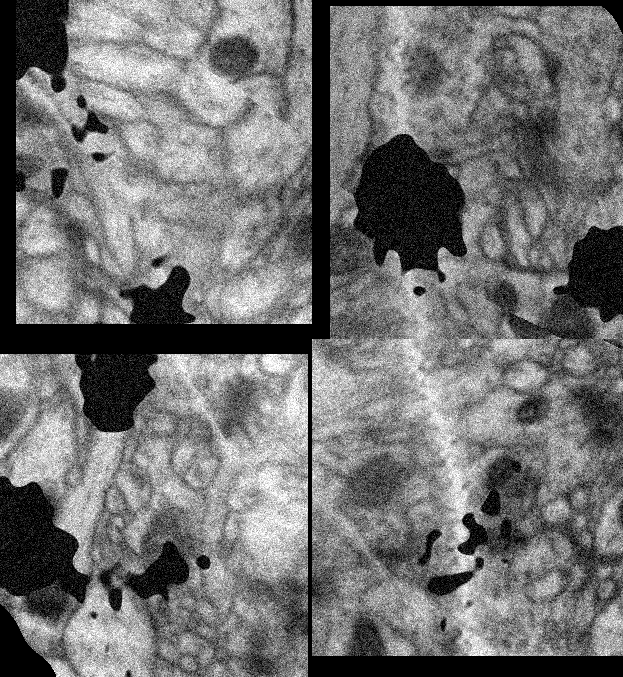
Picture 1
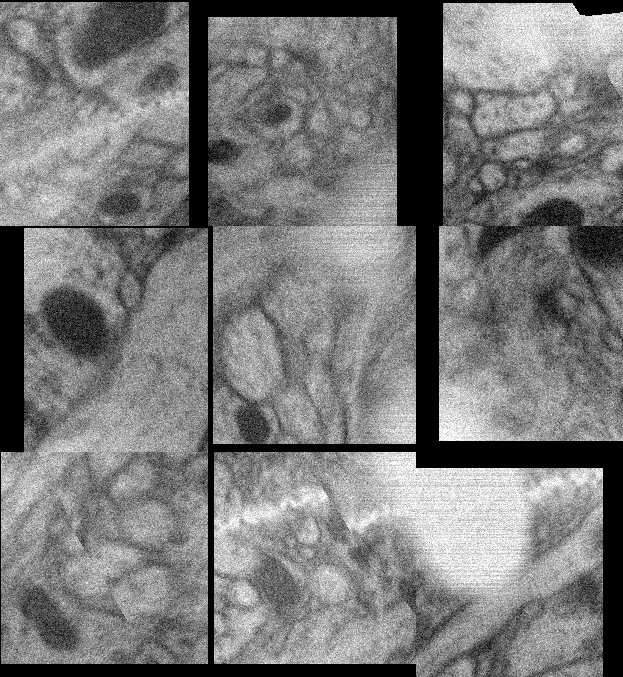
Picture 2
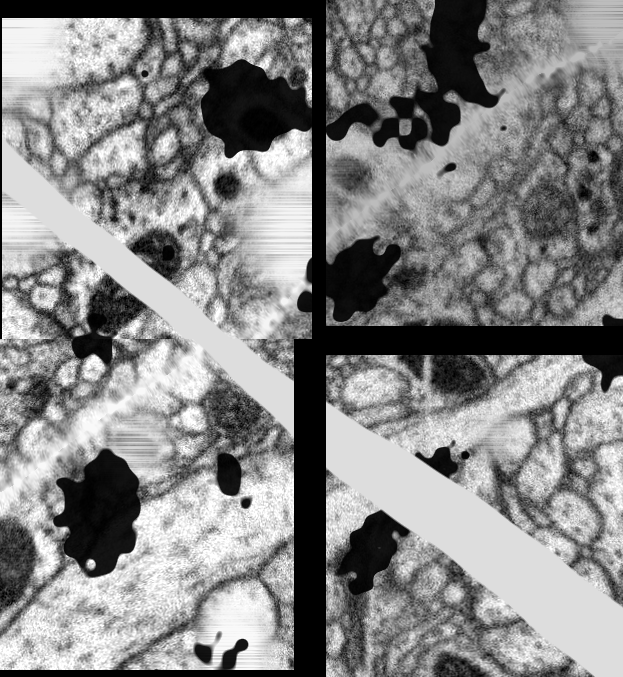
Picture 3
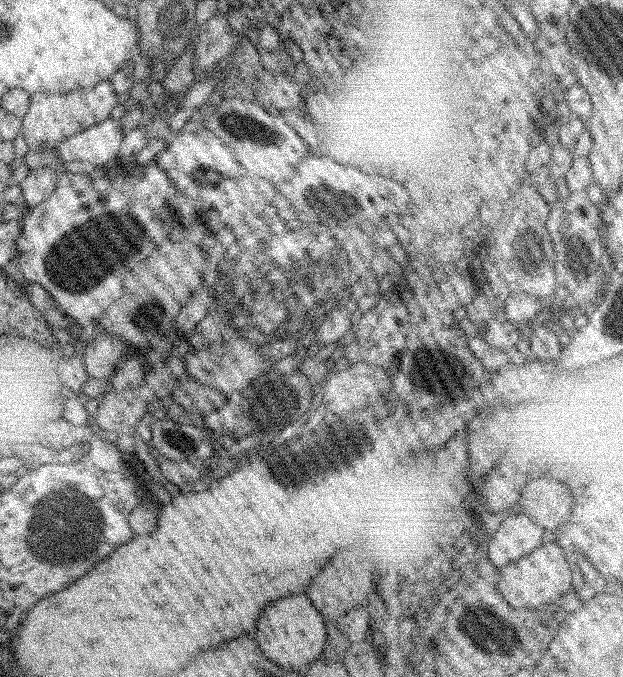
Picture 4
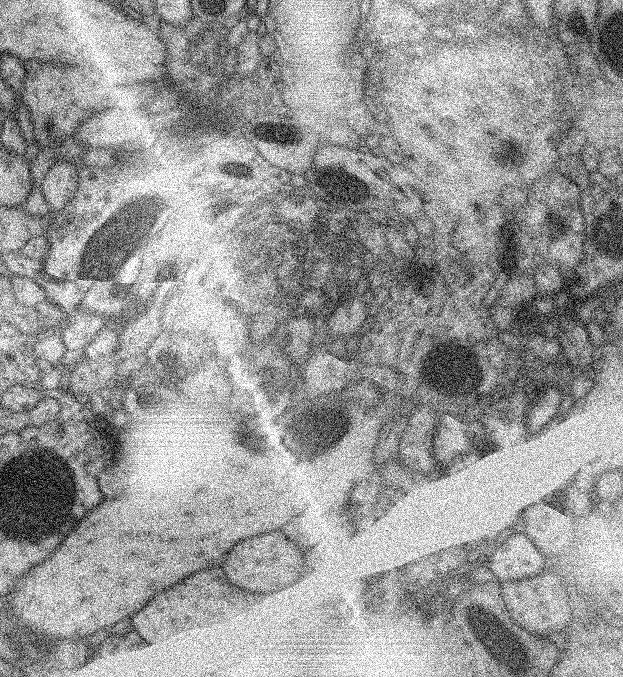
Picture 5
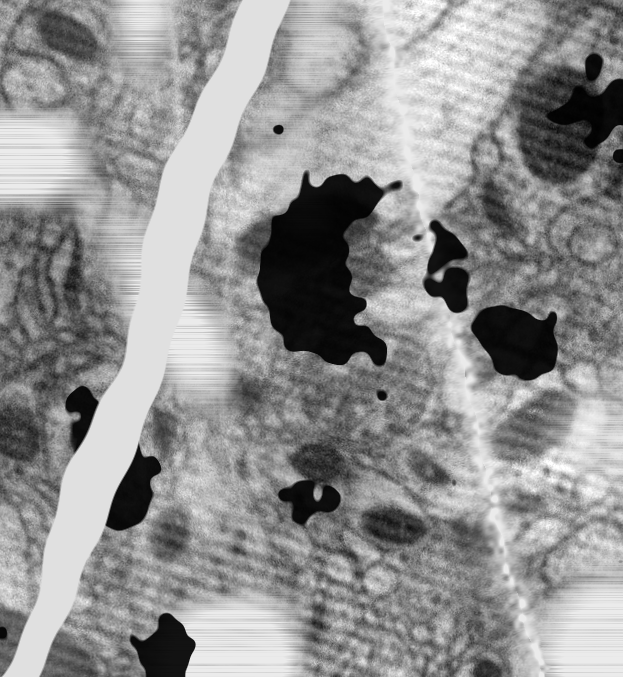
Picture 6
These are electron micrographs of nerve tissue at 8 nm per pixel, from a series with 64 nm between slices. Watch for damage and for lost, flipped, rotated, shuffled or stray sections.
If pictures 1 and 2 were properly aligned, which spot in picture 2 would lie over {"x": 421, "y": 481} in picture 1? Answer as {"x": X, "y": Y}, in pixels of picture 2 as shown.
{"x": 342, "y": 144}

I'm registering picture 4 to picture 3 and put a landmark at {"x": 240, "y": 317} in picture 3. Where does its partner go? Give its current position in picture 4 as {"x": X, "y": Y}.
{"x": 226, "y": 303}

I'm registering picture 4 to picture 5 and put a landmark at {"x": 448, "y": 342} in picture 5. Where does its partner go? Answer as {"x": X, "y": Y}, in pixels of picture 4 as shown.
{"x": 433, "y": 346}

